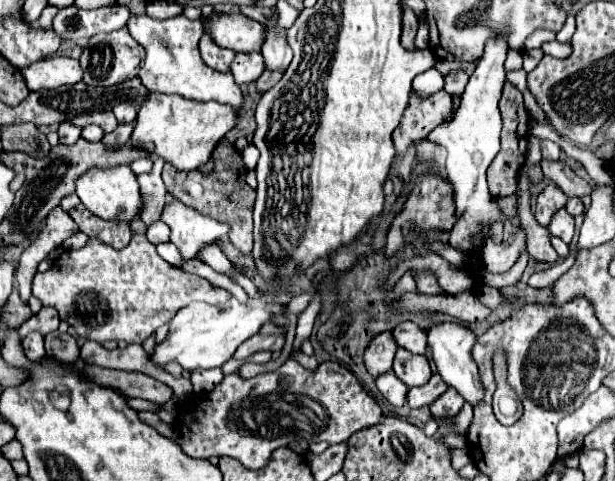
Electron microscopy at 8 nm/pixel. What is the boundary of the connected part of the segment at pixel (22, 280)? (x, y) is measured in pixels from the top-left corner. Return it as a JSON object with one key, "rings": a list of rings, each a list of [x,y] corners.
{"rings":[[[56,207],[48,215],[46,227],[40,231],[38,239],[22,253],[20,265],[16,271],[16,285],[18,285],[20,297],[24,297],[24,301],[28,301],[28,297],[30,297],[30,287],[32,287],[32,279],[38,269],[38,263],[44,261],[50,251],[60,247],[68,237],[72,237],[76,233],[80,233],[76,221],[72,221],[72,217],[62,207]]]}

